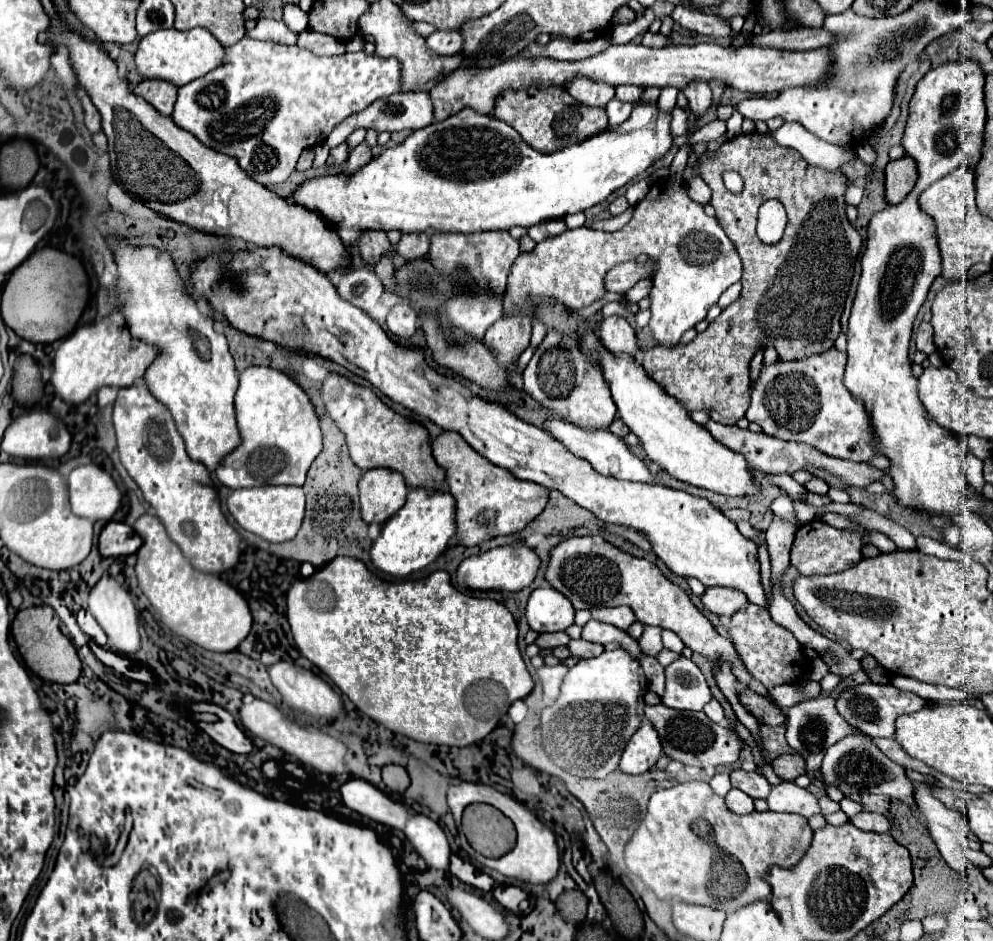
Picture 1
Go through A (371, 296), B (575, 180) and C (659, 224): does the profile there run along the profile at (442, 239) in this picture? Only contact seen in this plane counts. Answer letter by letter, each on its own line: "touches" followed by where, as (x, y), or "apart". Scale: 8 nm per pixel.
A: apart
B: touches (447, 231)
C: touches (511, 266)

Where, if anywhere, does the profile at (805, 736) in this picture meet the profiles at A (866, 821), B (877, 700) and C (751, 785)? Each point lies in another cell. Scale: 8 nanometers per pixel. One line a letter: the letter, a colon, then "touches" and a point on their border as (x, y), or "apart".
A: apart
B: touches (844, 718)
C: apart

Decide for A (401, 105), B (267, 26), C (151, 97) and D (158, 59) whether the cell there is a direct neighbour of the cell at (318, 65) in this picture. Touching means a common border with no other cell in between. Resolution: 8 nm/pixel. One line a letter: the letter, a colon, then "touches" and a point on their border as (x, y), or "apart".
A: touches (360, 110)
B: touches (270, 41)
C: touches (174, 101)
D: touches (206, 73)

